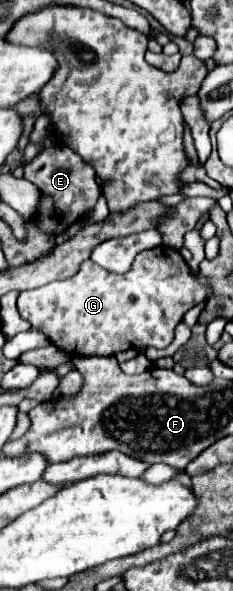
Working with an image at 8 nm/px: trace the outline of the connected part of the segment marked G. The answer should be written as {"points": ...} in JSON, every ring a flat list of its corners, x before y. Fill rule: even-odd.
{"points":[[159,245,139,253,125,275,103,271,87,259,71,279,23,291,17,307,23,319,71,355,115,355,131,347,167,347,177,323,207,293,211,291,195,281,179,251]]}

